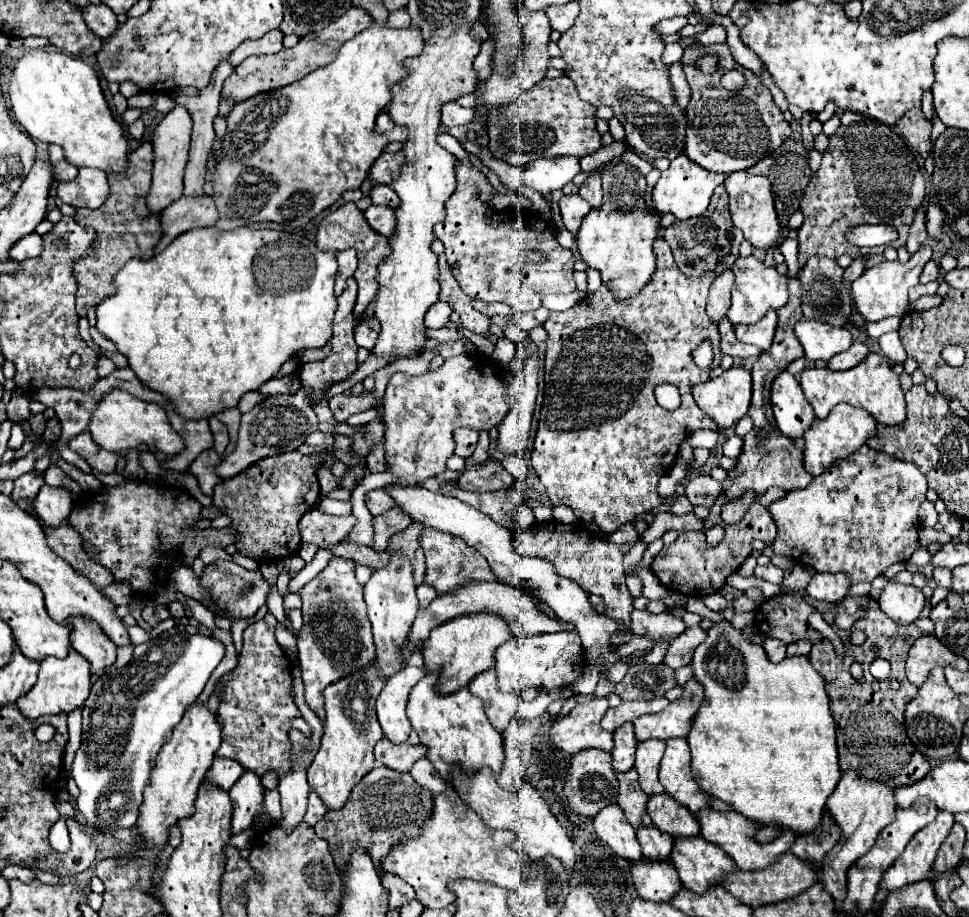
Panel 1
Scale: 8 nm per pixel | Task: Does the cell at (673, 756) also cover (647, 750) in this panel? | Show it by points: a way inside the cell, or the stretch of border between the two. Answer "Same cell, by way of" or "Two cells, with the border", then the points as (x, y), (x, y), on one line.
Two cells, with the border (665, 740), (666, 750), (664, 751), (664, 756), (660, 761), (659, 768), (659, 780), (660, 783), (662, 783), (662, 785), (665, 787), (665, 792)

